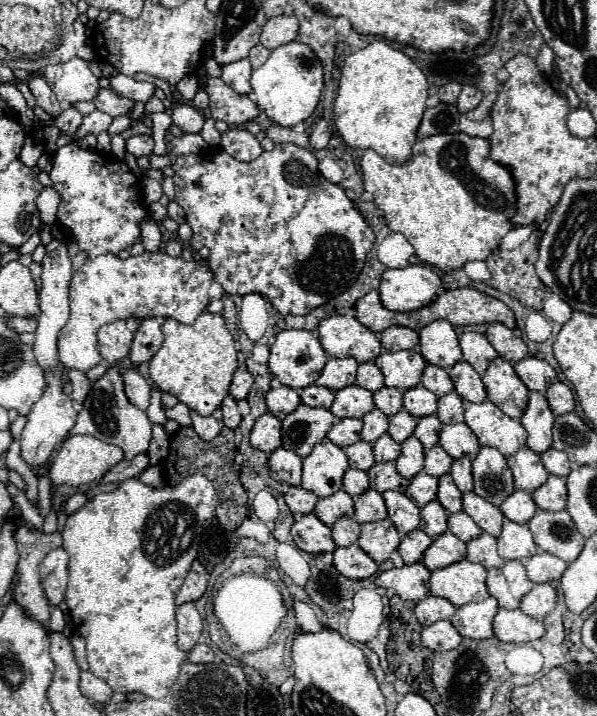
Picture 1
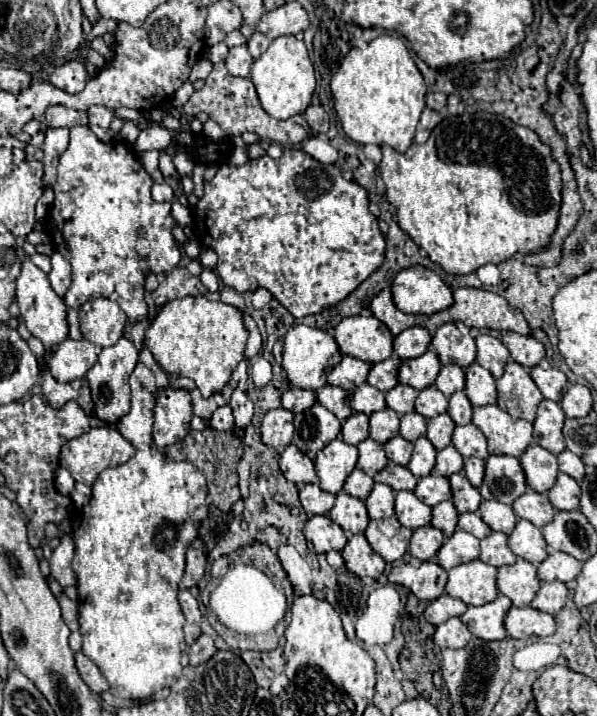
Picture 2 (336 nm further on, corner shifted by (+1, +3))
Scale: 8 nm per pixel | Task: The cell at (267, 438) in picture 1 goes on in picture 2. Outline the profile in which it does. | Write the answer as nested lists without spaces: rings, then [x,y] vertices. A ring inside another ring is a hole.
[[[274,408],[268,410],[262,420],[262,442],[282,452],[294,436],[294,414],[286,408]]]

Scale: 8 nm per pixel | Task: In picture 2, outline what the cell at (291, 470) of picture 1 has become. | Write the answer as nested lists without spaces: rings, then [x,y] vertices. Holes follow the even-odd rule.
[[[290,444],[282,452],[280,470],[290,482],[294,482],[298,486],[316,484],[318,482],[318,476],[316,476],[316,470],[314,470],[314,462],[306,454],[302,454],[296,444]]]

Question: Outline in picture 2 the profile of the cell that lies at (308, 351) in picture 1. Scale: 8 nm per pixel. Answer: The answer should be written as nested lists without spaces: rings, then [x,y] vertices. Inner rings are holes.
[[[298,324],[294,328],[288,330],[286,338],[284,338],[284,360],[282,360],[282,368],[286,370],[286,376],[288,380],[294,384],[294,386],[300,386],[304,390],[320,390],[324,388],[328,382],[326,382],[326,374],[342,360],[342,354],[340,354],[340,348],[336,344],[336,340],[320,330],[320,328],[310,328],[310,326],[304,326],[304,324]]]

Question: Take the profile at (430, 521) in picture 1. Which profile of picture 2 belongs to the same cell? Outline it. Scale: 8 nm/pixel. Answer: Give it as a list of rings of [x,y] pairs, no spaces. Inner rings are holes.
[[[442,502],[432,508],[432,526],[442,530],[444,536],[452,536],[458,524],[458,512],[452,502]]]

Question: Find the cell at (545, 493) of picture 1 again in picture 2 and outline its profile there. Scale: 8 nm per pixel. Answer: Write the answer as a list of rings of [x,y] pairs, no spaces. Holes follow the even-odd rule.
[[[560,474],[548,498],[556,510],[576,510],[580,502],[580,484],[568,474]]]

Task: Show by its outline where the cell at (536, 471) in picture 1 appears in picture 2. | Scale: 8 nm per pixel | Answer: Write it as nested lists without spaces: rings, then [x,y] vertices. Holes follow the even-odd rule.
[[[530,444],[530,448],[520,458],[520,464],[526,472],[526,482],[532,490],[546,494],[558,476],[558,462],[552,452],[538,444]]]

